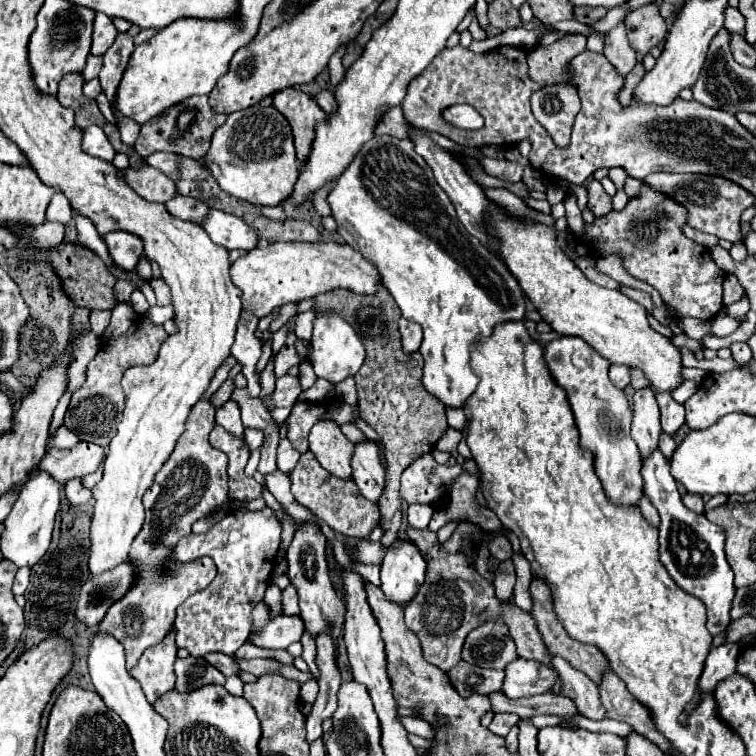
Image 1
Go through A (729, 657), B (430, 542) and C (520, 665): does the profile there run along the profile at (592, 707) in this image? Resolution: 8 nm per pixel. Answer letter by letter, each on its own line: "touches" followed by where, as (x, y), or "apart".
A: apart
B: touches (549, 658)
C: touches (556, 671)

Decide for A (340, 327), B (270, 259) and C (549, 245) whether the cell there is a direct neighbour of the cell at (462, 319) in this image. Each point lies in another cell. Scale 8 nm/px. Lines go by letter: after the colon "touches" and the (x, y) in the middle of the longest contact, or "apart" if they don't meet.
A: apart
B: touches (365, 259)
C: touches (513, 275)

